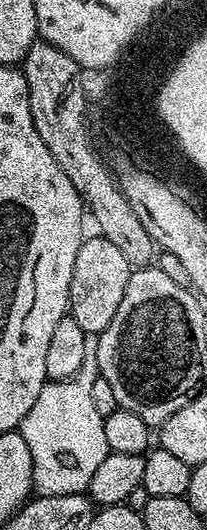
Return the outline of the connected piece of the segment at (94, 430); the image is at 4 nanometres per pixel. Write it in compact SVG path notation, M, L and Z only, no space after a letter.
M85 338L86 351L82 365L77 367L71 377L61 377L55 381L45 382L42 393L18 428L22 441L30 449L32 462L32 486L37 496L42 495L78 495L87 492L90 477L94 477L94 469L102 463L100 459L100 445L106 445L106 429L104 417L94 409L91 385L94 384L98 372L96 370L96 340Z

